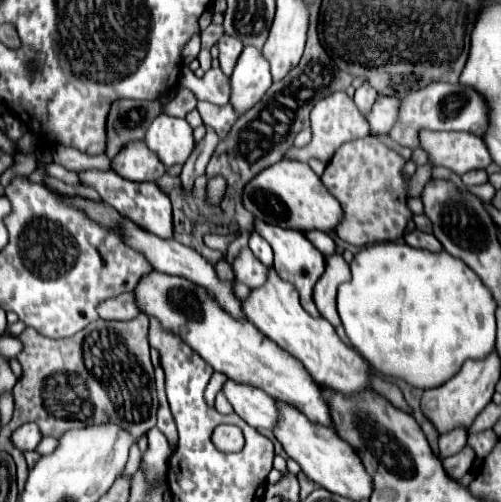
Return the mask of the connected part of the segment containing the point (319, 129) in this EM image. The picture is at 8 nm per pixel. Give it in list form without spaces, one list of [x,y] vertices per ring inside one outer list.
[[[337,91],[337,93],[331,93],[329,97],[321,99],[313,107],[313,111],[311,111],[311,131],[313,131],[313,137],[311,137],[309,145],[305,145],[301,149],[291,147],[285,155],[287,159],[299,159],[299,161],[321,159],[321,161],[329,161],[339,145],[343,145],[347,141],[353,141],[353,139],[359,139],[359,137],[367,137],[369,135],[369,123],[359,113],[355,101],[345,91]]]

